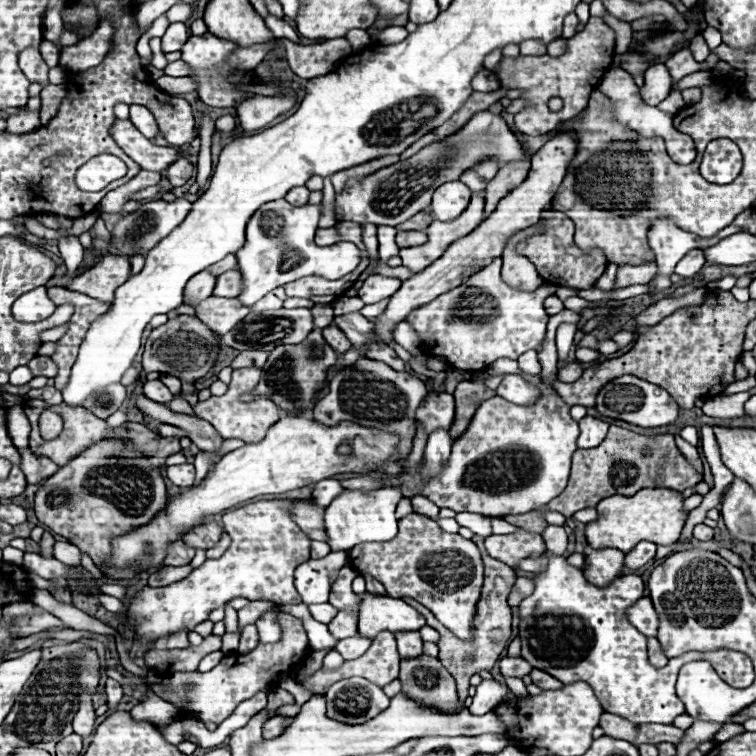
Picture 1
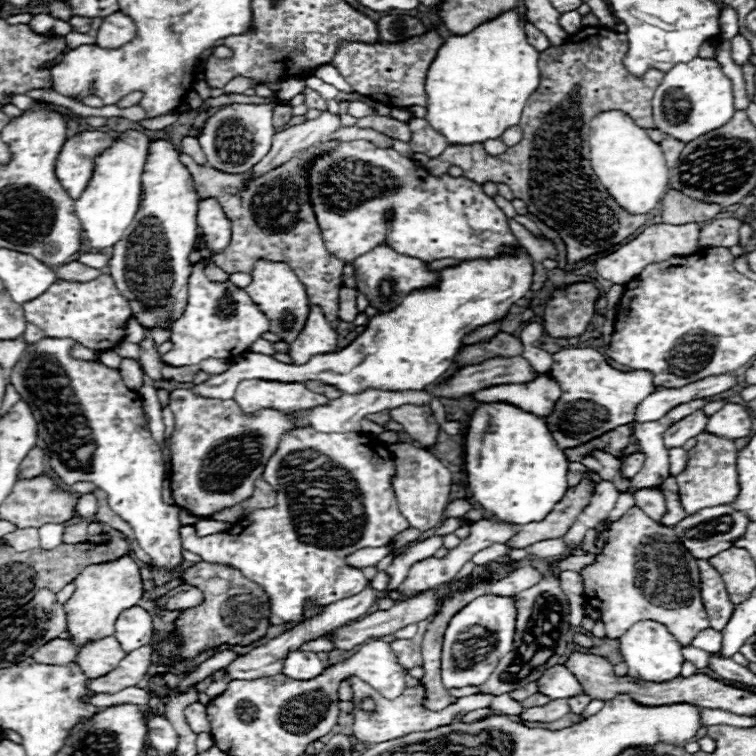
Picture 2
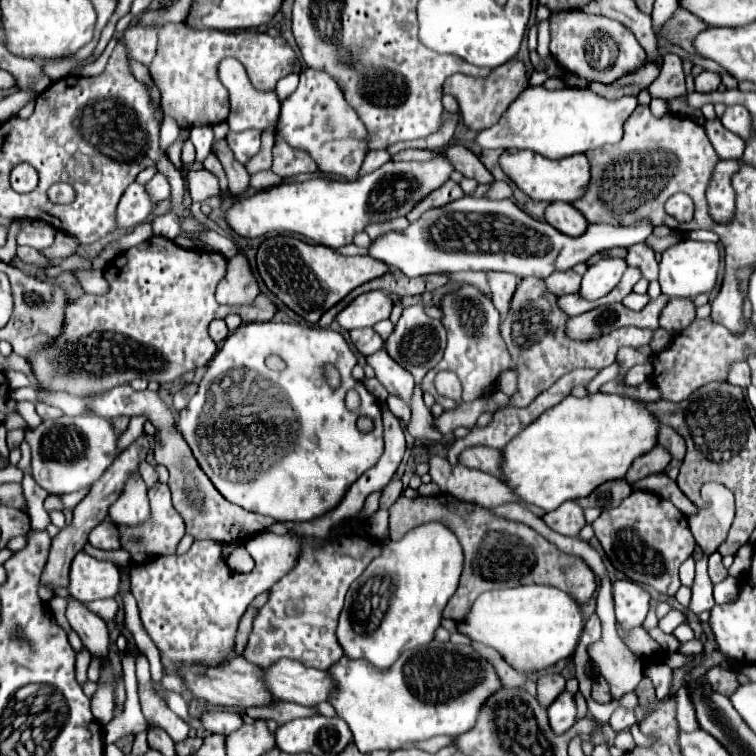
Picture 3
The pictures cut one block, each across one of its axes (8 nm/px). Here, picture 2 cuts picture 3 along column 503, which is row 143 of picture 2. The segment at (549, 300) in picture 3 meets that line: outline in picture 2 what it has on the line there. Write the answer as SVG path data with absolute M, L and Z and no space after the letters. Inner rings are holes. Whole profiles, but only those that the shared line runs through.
M328 140L308 150L302 150L290 162L278 166L276 170L268 172L266 176L250 184L246 184L246 178L242 174L224 174L212 166L198 166L188 154L180 152L180 162L192 174L196 194L200 196L200 200L216 198L226 218L232 222L230 246L224 252L214 254L212 258L214 264L228 274L232 272L250 274L254 270L254 262L260 258L286 262L296 272L300 282L306 286L308 302L320 306L328 322L338 320L338 292L342 288L344 264L338 258L332 258L324 248L318 222L306 198L308 190L300 166L318 148L332 148L336 144L338 144L336 140Z

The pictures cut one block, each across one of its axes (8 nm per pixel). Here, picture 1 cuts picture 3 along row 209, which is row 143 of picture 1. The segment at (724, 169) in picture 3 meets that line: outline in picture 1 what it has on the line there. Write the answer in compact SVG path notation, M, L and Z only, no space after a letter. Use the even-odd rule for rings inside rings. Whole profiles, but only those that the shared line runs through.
M720 138L706 146L700 172L708 182L728 184L740 174L742 165L742 154L738 146L728 138Z

